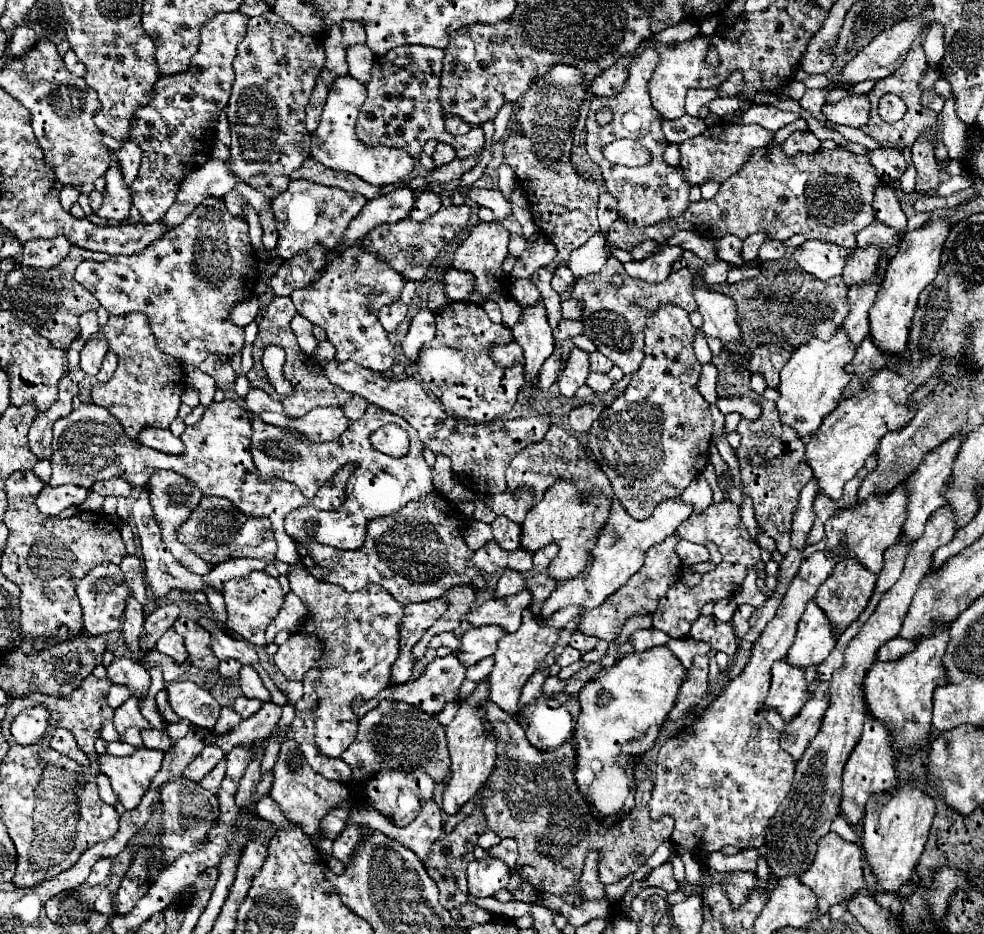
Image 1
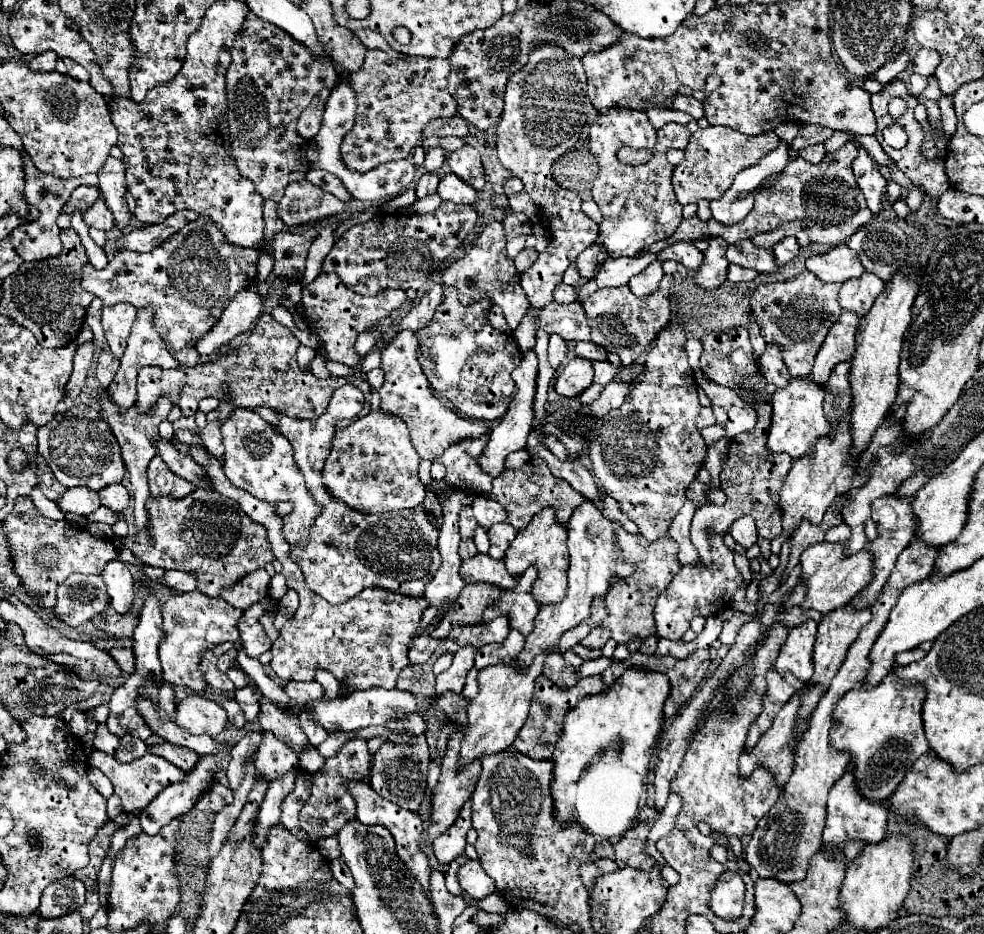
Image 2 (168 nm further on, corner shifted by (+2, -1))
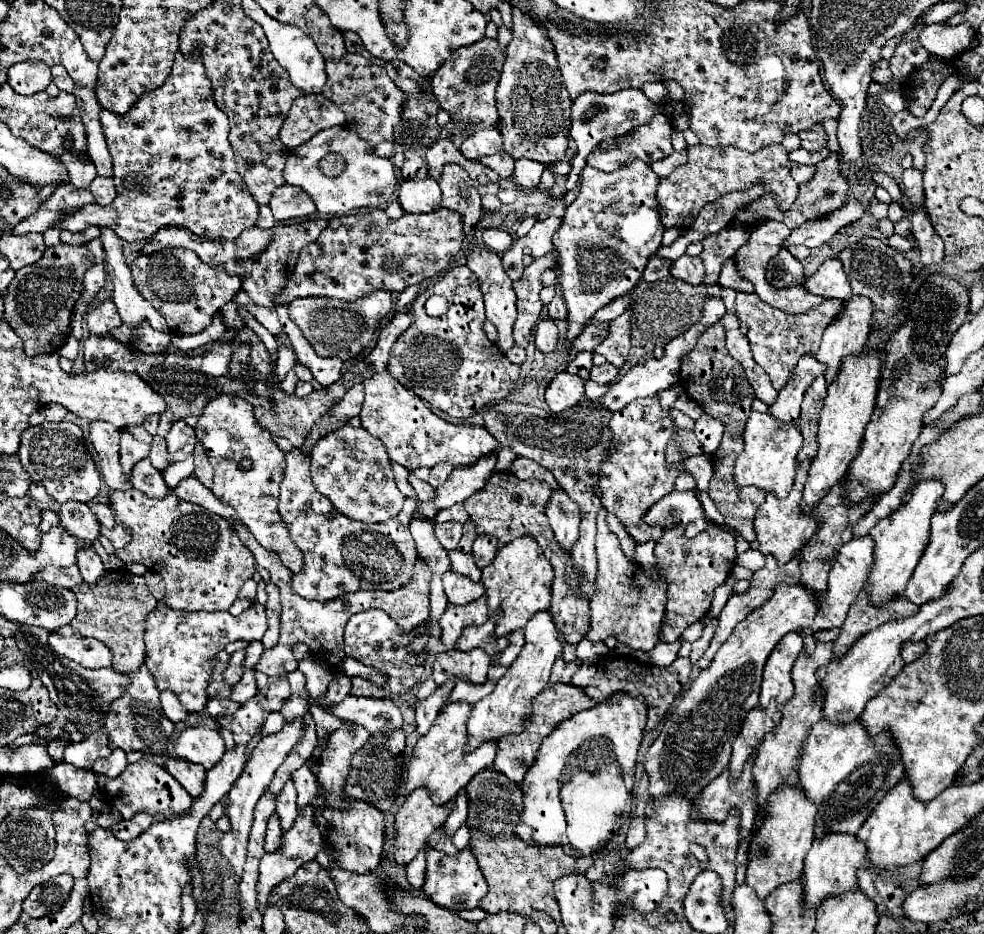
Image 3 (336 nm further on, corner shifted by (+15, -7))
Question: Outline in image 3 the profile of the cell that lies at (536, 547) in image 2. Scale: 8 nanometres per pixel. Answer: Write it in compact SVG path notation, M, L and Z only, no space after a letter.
M521 537L513 543L507 543L503 549L497 551L493 563L483 569L481 583L487 589L487 605L489 611L495 613L497 609L503 609L503 617L497 619L497 637L503 637L507 633L519 631L525 627L525 623L539 611L549 609L551 601L551 583L553 583L553 567L549 559L545 559L539 543L533 537Z

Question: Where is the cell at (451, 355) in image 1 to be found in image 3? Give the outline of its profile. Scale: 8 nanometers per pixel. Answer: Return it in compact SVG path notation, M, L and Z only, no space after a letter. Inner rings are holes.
M455 267L451 269L441 281L431 285L429 289L421 291L417 299L411 303L415 321L411 327L397 339L391 351L391 359L387 363L391 375L405 387L409 387L415 395L425 399L433 409L445 411L451 417L457 419L469 419L489 407L489 403L495 403L499 399L505 399L511 393L513 383L519 377L519 365L511 363L501 349L491 343L483 333L483 321L485 321L485 309L483 309L483 295L477 285L477 277L467 267ZM433 293L445 295L449 301L449 311L441 317L429 317L425 313L425 299Z

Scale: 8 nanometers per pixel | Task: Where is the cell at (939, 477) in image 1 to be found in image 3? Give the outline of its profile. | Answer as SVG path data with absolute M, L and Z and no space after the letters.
M867 533L859 539L851 539L849 543L845 543L837 557L835 557L835 565L829 573L829 589L827 589L827 597L823 601L823 605L819 607L817 615L815 615L815 621L813 625L809 627L809 631L803 635L803 641L805 641L805 651L807 653L813 653L815 649L815 639L811 637L815 631L819 629L831 629L831 627L841 627L845 623L845 617L847 617L847 611L849 611L849 605L855 601L857 593L863 589L863 585L867 583L869 579L869 567L873 565L873 537Z

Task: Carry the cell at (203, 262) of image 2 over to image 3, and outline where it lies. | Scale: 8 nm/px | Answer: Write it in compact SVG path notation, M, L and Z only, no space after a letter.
M181 247L139 255L131 263L131 273L137 291L165 317L173 335L203 331L211 323L211 317L241 289L239 275L229 275L225 267L209 267L201 263L195 251Z

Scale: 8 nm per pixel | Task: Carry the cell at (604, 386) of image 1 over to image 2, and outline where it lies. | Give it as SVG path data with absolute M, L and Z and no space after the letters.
M596 361L594 363L594 383L608 385L610 381L616 379L618 373L620 373L620 369L618 367L612 367L608 361Z

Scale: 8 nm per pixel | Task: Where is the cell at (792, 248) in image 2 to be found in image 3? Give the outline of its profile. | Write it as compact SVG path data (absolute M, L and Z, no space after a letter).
M783 247L767 265L769 283L775 287L787 287L791 283L801 285L805 281L803 265Z

